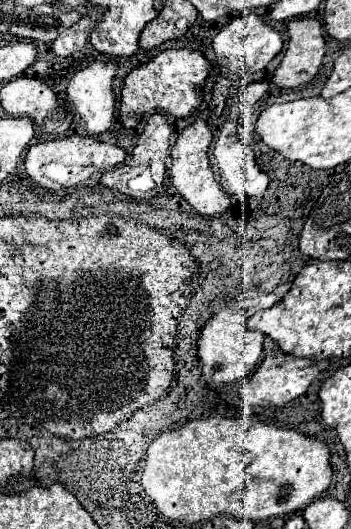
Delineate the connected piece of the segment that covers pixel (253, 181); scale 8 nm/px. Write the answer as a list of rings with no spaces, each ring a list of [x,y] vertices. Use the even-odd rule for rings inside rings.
[[[227,119],[223,123],[223,127],[219,129],[213,155],[215,155],[217,165],[221,169],[221,183],[233,195],[237,195],[237,197],[263,197],[263,193],[265,193],[265,189],[269,185],[269,177],[257,167],[251,147],[245,145],[245,143],[241,143],[241,139],[237,135],[237,121],[235,119]]]

